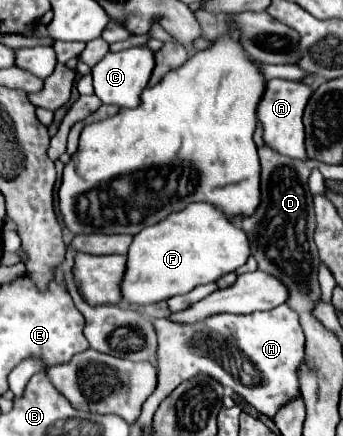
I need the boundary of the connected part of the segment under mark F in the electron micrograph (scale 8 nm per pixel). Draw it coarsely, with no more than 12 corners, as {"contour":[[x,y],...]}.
{"contour":[[193,203],[133,237],[121,295],[149,305],[245,265],[249,241]]}

